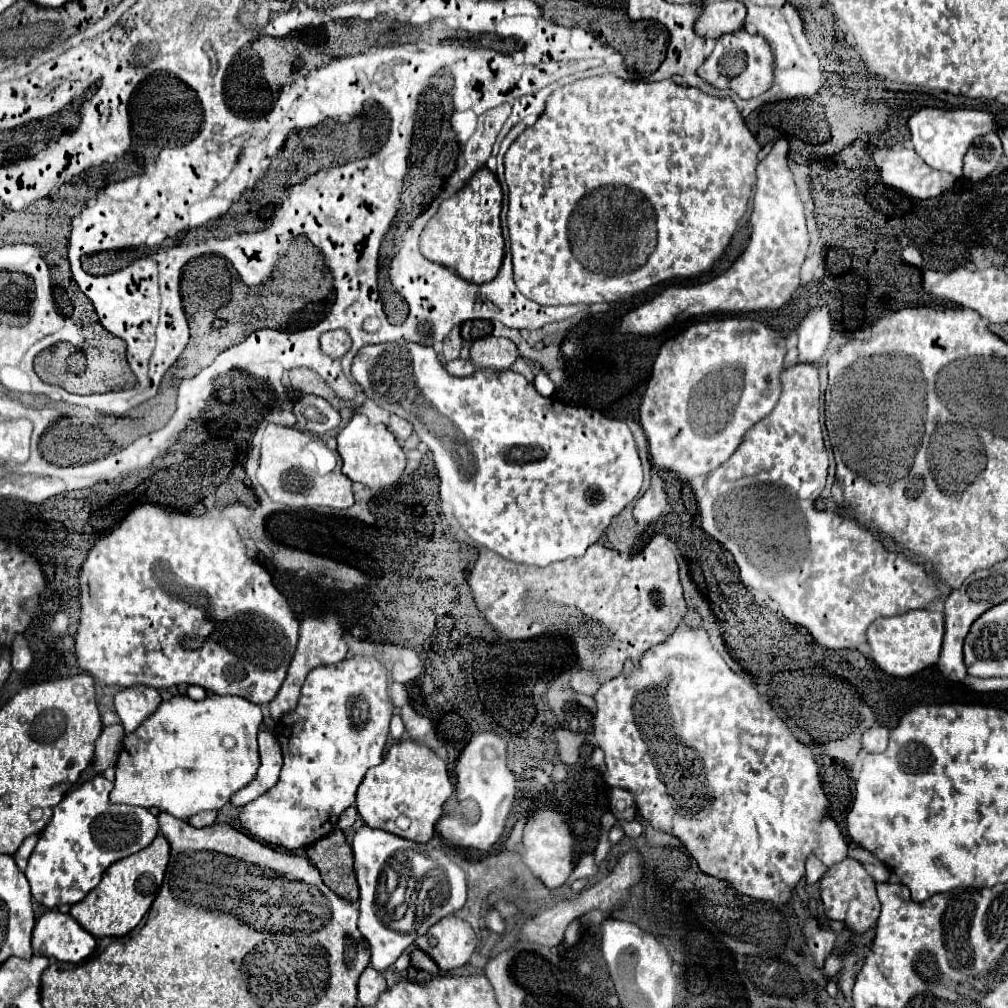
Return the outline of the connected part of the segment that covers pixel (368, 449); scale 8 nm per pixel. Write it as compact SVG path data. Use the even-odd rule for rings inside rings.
M355 413L347 427L341 429L337 437L337 451L343 459L343 475L351 481L363 483L373 489L391 487L399 481L403 469L405 469L405 451L399 447L393 433L383 423L369 423L369 419L363 413Z

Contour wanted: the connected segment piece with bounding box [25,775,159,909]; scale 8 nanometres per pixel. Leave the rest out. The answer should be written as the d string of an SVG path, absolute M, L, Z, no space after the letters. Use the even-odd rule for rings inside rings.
M95 775L75 787L54 808L49 825L39 835L25 877L31 885L33 899L47 909L55 909L63 903L75 905L85 899L85 895L99 885L109 865L145 849L157 837L157 817L135 805L111 803L111 789L113 783L103 775Z

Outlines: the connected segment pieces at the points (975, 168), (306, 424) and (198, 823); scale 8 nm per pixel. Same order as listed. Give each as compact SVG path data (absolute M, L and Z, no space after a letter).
M997 132L987 133L985 137L977 137L965 153L963 175L971 181L981 181L997 169L1001 155L1003 149Z
M303 395L295 403L293 413L295 413L301 429L317 433L317 435L323 435L323 433L339 427L339 423L341 423L339 411L333 409L331 403L327 403L325 399L317 397L317 395Z
M203 811L203 813L193 815L193 817L189 819L189 825L197 827L197 829L201 829L201 827L209 827L209 825L215 823L215 817L217 817L215 811Z

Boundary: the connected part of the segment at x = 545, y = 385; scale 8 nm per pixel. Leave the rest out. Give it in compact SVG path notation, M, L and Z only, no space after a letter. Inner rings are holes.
M539 371L537 375L535 375L535 381L533 381L533 385L535 385L535 389L543 395L543 397L549 397L553 391L555 391L555 385L553 385L553 381L547 377L547 373L543 373L543 371Z

